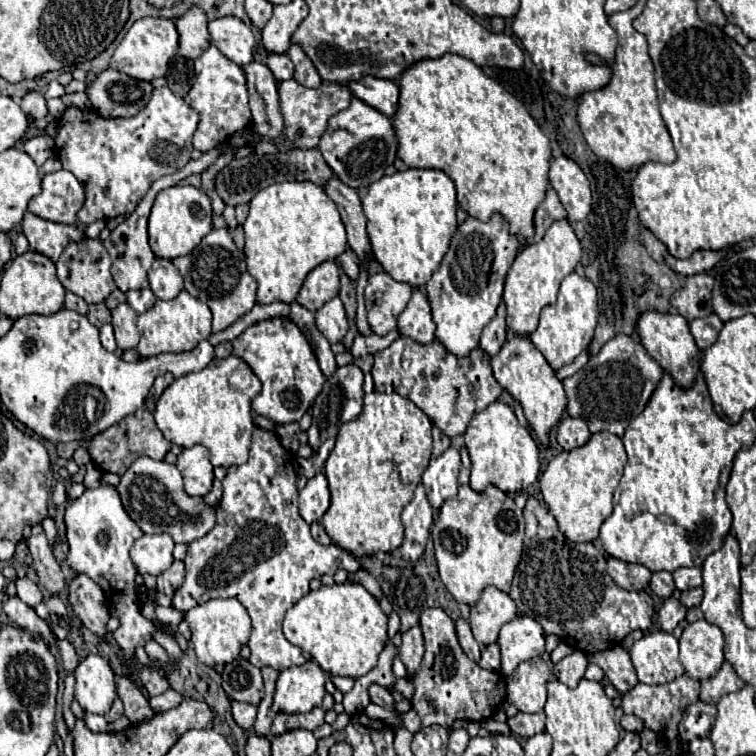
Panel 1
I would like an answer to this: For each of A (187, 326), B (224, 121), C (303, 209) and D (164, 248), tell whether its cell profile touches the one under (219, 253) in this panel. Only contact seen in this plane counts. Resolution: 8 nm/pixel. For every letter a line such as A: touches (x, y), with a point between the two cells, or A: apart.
A: touches (205, 303)
B: apart
C: touches (251, 275)
D: touches (194, 247)

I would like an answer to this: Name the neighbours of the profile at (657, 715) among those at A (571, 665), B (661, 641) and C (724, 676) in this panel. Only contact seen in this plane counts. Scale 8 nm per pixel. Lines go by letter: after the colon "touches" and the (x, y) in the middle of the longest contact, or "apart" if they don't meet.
A: apart
B: touches (662, 683)
C: touches (699, 690)

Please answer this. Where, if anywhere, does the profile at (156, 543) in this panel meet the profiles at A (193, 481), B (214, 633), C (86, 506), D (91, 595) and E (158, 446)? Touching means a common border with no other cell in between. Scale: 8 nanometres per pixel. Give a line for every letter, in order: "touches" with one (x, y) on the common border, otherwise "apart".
A: apart
B: apart
C: touches (131, 558)
D: apart
E: apart

